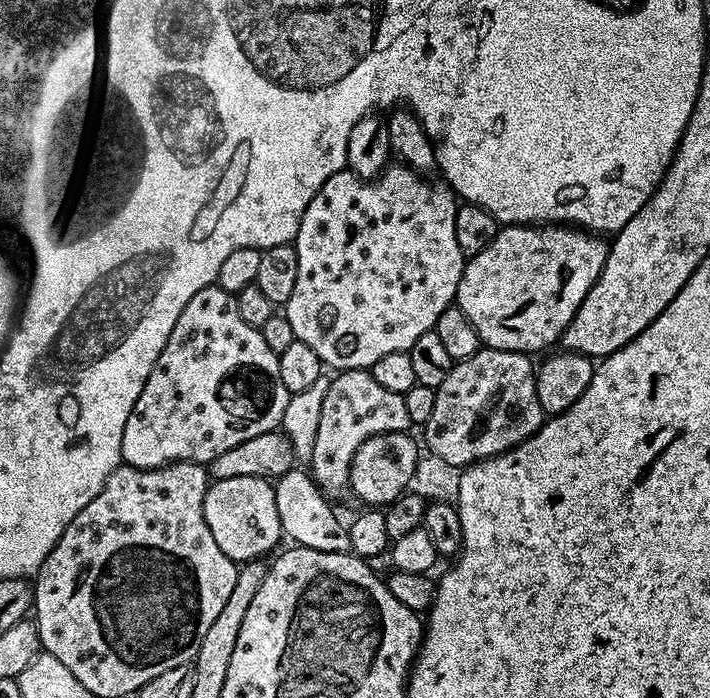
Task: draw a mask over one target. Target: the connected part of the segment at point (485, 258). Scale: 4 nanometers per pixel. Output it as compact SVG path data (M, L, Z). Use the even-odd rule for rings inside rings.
M509 224L501 227L497 231L496 236L489 241L484 249L479 250L473 256L467 257L464 273L458 282L458 290L456 291L454 301L455 307L460 308L462 314L466 314L466 318L470 318L474 330L480 335L481 341L487 347L497 348L498 350L510 350L511 352L536 354L539 348L548 348L555 340L557 343L563 337L564 331L570 326L570 322L578 310L578 306L582 306L586 294L592 289L594 282L602 274L602 266L606 266L609 247L609 241L603 235L589 232L579 226L569 226L566 224Z

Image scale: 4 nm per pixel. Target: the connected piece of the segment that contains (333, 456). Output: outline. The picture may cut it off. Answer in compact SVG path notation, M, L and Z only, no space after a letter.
M362 368L340 370L332 376L330 390L326 390L326 399L322 401L322 418L318 418L318 434L314 438L314 454L310 461L310 473L321 491L335 498L339 492L349 491L348 479L354 454L358 454L358 446L366 442L374 434L390 434L391 432L408 432L410 414L406 414L406 402L402 394L394 394L394 390L385 390L379 382L374 382L371 371Z

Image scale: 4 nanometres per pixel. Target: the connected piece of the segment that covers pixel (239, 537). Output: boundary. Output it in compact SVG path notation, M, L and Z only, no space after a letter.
M222 478L212 480L206 490L204 503L206 526L214 534L214 542L226 558L237 562L256 562L279 540L282 533L279 524L275 490L269 481L262 478Z

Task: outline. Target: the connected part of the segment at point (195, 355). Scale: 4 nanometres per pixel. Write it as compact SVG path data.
M217 283L198 290L186 302L182 314L178 314L178 322L174 322L174 330L170 330L170 338L166 338L166 346L158 354L158 362L154 362L154 370L150 370L142 394L138 394L138 402L130 410L130 418L126 418L121 461L135 468L161 468L178 462L207 466L218 454L238 446L238 442L277 431L290 395L282 386L282 374L278 374L279 361L279 355L266 346L260 329L243 320L233 293L222 290Z

